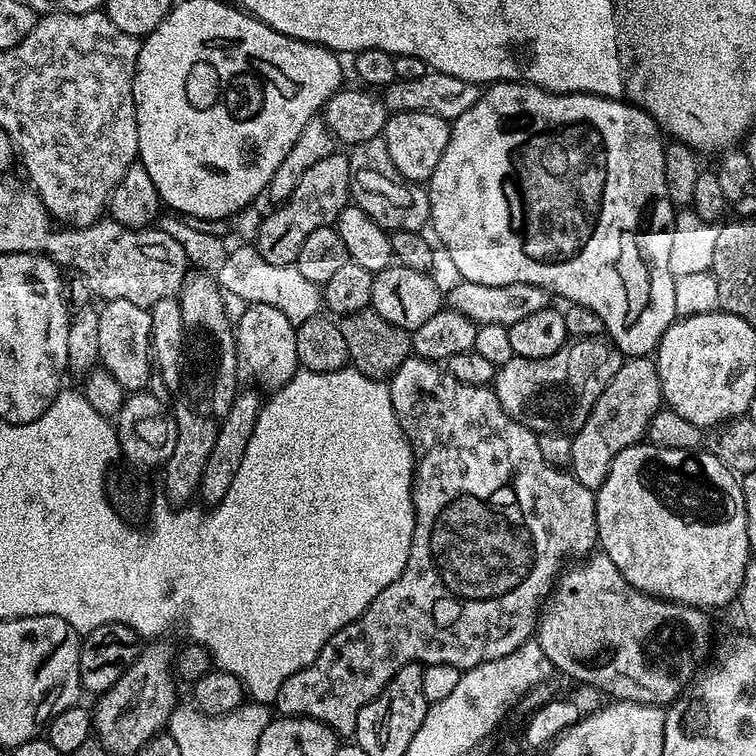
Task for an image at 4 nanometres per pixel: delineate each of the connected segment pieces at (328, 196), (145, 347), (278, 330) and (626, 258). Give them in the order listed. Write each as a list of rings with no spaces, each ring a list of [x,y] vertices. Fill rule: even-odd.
[[[343,151],[322,158],[322,162],[310,166],[306,174],[294,186],[294,194],[283,204],[273,207],[255,229],[254,247],[258,254],[273,266],[295,265],[302,242],[314,234],[314,230],[335,225],[338,214],[350,204],[350,162]]]
[[[125,300],[107,301],[99,309],[98,350],[100,364],[122,386],[132,394],[147,389],[148,375],[153,375],[154,361],[152,355],[152,313],[147,308],[134,306],[134,302]]]
[[[251,304],[244,309],[235,325],[237,374],[241,381],[249,380],[260,388],[275,390],[288,384],[298,371],[298,351],[295,345],[296,326],[274,306]]]
[[[496,82],[487,90],[481,91],[478,102],[474,102],[474,106],[470,106],[470,110],[466,110],[466,114],[462,114],[456,120],[451,121],[450,127],[452,133],[446,142],[446,150],[442,154],[442,162],[438,162],[432,179],[427,181],[426,187],[428,189],[430,210],[432,211],[430,228],[436,231],[437,238],[444,243],[444,248],[448,251],[448,256],[452,259],[453,266],[456,267],[457,277],[460,280],[482,282],[482,286],[510,286],[510,282],[526,282],[534,286],[542,286],[553,297],[561,296],[564,302],[568,304],[586,306],[586,310],[594,310],[594,314],[598,314],[598,318],[602,318],[607,339],[615,344],[625,357],[644,358],[649,354],[655,353],[656,346],[659,344],[662,334],[666,334],[668,327],[677,319],[676,307],[674,306],[674,282],[676,281],[676,277],[673,276],[670,270],[670,246],[674,246],[674,226],[676,225],[678,215],[670,194],[667,192],[666,174],[664,173],[664,150],[666,144],[665,141],[660,141],[662,132],[656,121],[643,108],[622,100],[611,100],[605,96],[588,96],[585,92],[565,92],[563,94],[547,92],[545,88],[535,88],[532,84],[523,82]]]

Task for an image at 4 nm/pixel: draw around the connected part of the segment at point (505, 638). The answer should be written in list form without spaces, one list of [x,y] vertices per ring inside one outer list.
[[[413,354],[402,362],[398,371],[392,373],[388,389],[394,406],[394,414],[412,448],[412,458],[416,462],[412,485],[416,525],[410,546],[410,558],[399,578],[390,586],[386,586],[386,590],[382,590],[378,594],[378,598],[374,598],[370,602],[370,606],[357,620],[350,622],[345,628],[333,634],[326,642],[326,646],[322,646],[318,658],[314,658],[314,662],[310,662],[310,666],[298,670],[298,674],[290,674],[290,678],[286,678],[286,682],[282,682],[274,705],[275,711],[280,716],[305,716],[311,720],[317,720],[327,724],[340,738],[348,738],[355,733],[356,719],[362,706],[366,706],[372,701],[386,686],[386,682],[390,682],[390,678],[394,678],[394,674],[402,666],[410,663],[421,666],[449,664],[450,667],[456,668],[455,670],[467,670],[482,662],[502,658],[506,654],[518,650],[518,646],[533,639],[544,602],[552,595],[557,579],[565,567],[564,555],[576,556],[572,558],[584,558],[598,544],[595,491],[582,486],[582,482],[573,478],[571,471],[546,462],[546,458],[542,458],[540,436],[526,426],[519,424],[517,420],[512,420],[510,414],[506,414],[506,410],[502,410],[502,402],[498,402],[495,391],[491,387],[466,386],[462,382],[458,382],[458,378],[451,376],[447,367],[441,366],[435,360],[423,360],[421,356]]]

